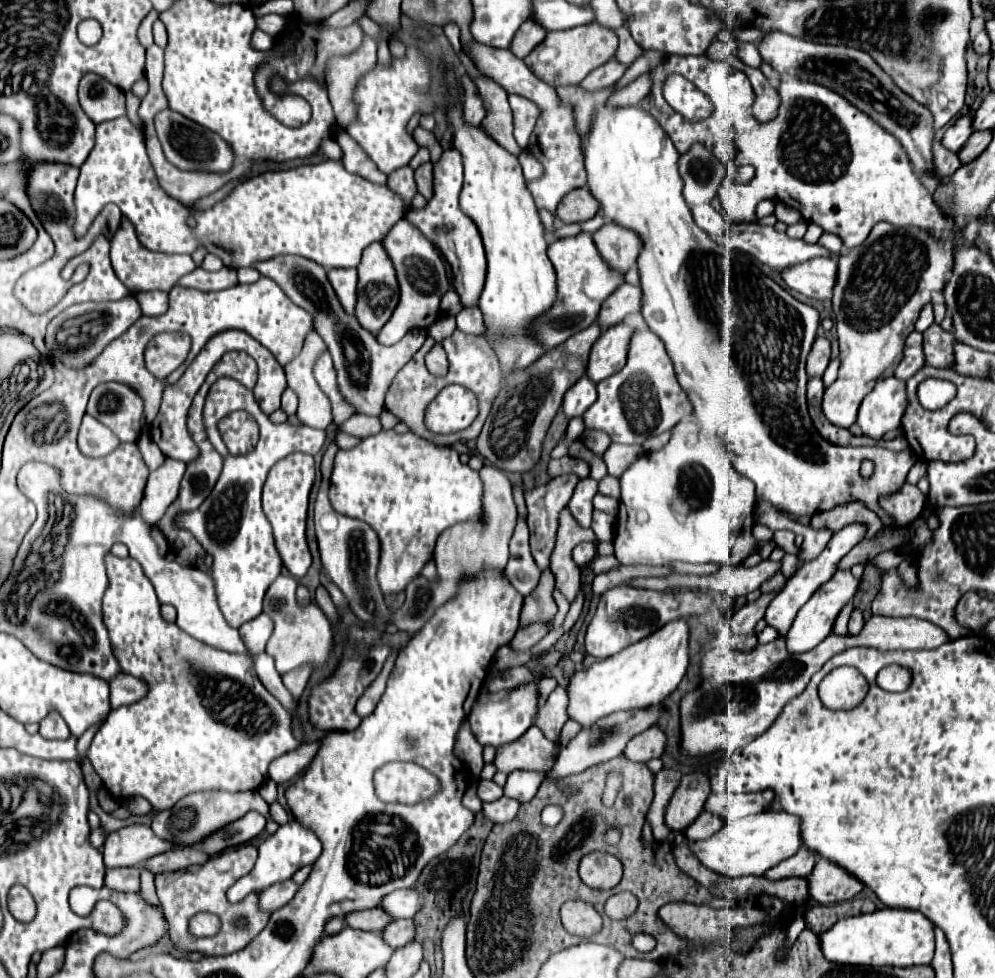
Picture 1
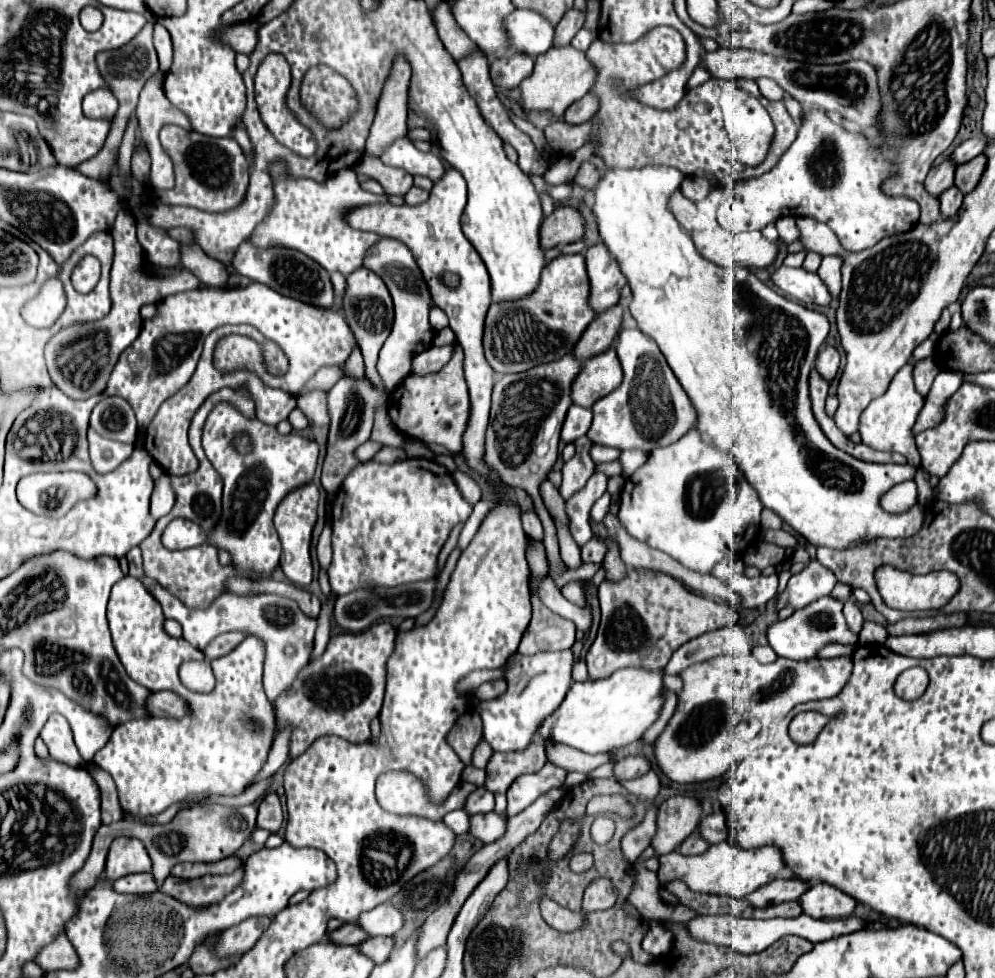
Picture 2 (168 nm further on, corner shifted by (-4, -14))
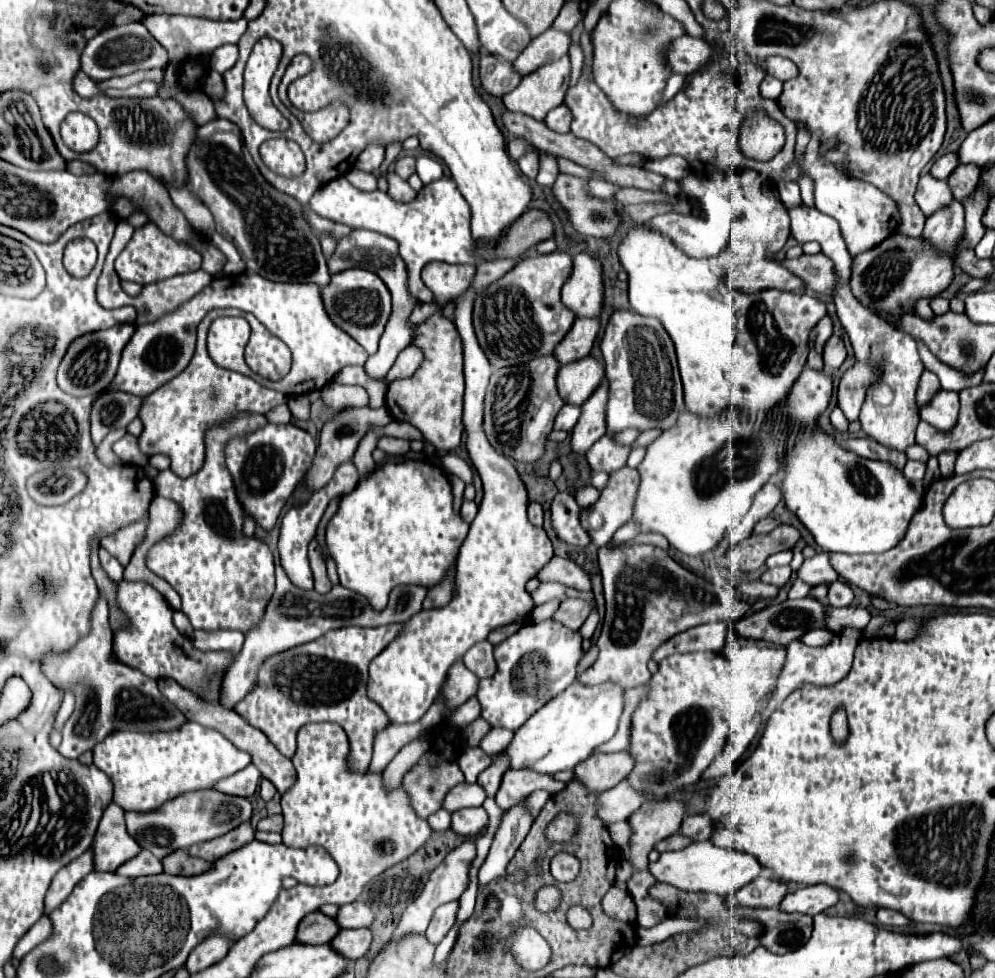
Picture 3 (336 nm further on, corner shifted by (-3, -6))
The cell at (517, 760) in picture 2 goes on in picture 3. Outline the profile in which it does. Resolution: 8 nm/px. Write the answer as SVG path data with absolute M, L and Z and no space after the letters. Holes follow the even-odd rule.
M499 755L499 757L493 761L491 767L487 767L485 771L479 773L477 783L485 789L487 797L495 797L495 793L497 793L497 789L499 789L499 785L501 785L503 773L507 771L507 763L509 763L509 761L507 761L503 755Z

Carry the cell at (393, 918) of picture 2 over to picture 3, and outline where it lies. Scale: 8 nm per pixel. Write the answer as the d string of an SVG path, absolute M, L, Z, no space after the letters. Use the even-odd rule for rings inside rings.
M355 901L355 903L339 907L339 913L337 913L335 921L341 929L369 927L369 923L373 921L373 911L369 911L369 907L365 907L365 903Z

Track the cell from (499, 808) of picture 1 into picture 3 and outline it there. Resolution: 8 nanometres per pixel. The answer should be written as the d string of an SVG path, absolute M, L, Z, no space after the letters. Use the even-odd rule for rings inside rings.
M483 807L461 809L461 811L451 813L451 829L463 837L479 835L487 827L487 821L489 819L487 819L487 813Z

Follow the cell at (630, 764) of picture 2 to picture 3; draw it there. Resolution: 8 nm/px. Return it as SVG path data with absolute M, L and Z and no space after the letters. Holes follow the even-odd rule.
M593 753L589 759L573 767L573 779L579 781L587 791L599 795L625 779L633 769L633 759L627 753Z

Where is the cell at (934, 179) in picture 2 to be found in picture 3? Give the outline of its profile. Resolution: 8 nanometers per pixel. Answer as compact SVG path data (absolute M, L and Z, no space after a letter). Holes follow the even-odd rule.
M923 175L919 179L915 203L919 205L919 209L925 217L931 217L935 211L947 207L951 201L953 201L953 195L949 191L947 181L937 181L931 175Z

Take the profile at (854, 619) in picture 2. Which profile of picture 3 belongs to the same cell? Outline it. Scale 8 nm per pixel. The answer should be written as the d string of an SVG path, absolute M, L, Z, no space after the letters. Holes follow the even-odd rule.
M837 579L837 581L829 583L829 595L827 595L827 599L829 599L829 603L833 607L847 607L853 601L853 591L851 591L851 587L845 581Z

